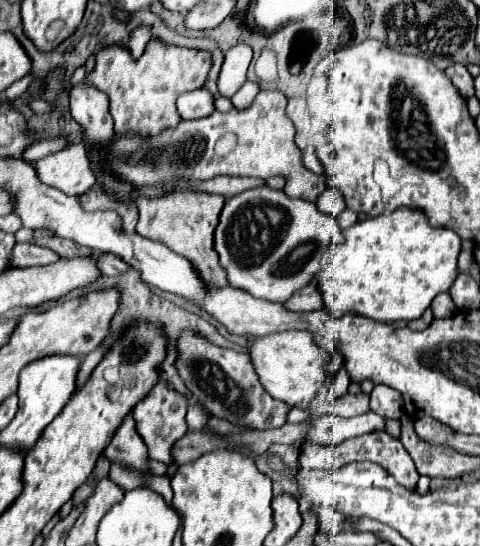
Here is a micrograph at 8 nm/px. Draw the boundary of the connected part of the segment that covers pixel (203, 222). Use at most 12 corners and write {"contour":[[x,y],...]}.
{"contour":[[189,188],[139,196],[137,232],[227,284],[213,248],[225,198]]}

